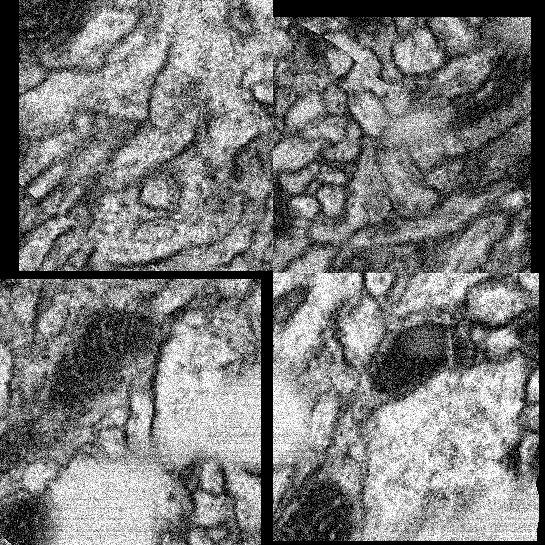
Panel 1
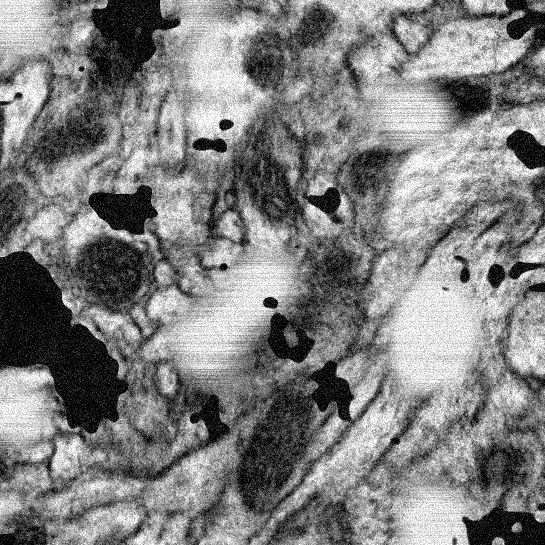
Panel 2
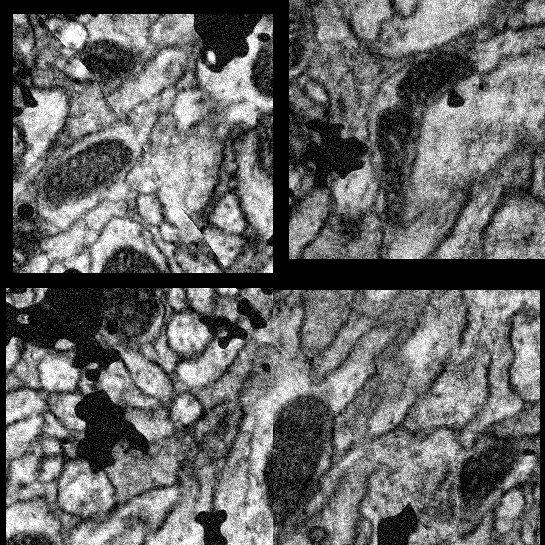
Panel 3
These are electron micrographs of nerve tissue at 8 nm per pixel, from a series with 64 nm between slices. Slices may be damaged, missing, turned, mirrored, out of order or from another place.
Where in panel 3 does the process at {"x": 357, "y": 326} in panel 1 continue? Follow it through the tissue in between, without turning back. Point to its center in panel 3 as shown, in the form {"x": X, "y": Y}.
{"x": 365, "y": 7}

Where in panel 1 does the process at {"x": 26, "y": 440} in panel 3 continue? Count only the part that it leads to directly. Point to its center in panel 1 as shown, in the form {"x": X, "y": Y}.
{"x": 293, "y": 154}

